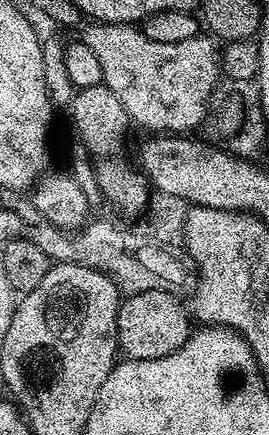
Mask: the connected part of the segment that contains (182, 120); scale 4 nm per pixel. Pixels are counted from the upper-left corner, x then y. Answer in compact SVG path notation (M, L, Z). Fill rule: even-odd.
M89 22L81 30L80 43L95 50L95 58L99 58L103 66L103 82L111 94L123 102L123 110L127 110L136 127L138 124L141 128L150 128L148 131L153 134L189 134L207 116L219 77L219 48L212 44L214 41L208 35L198 34L187 38L187 42L154 42L140 27L128 24Z

